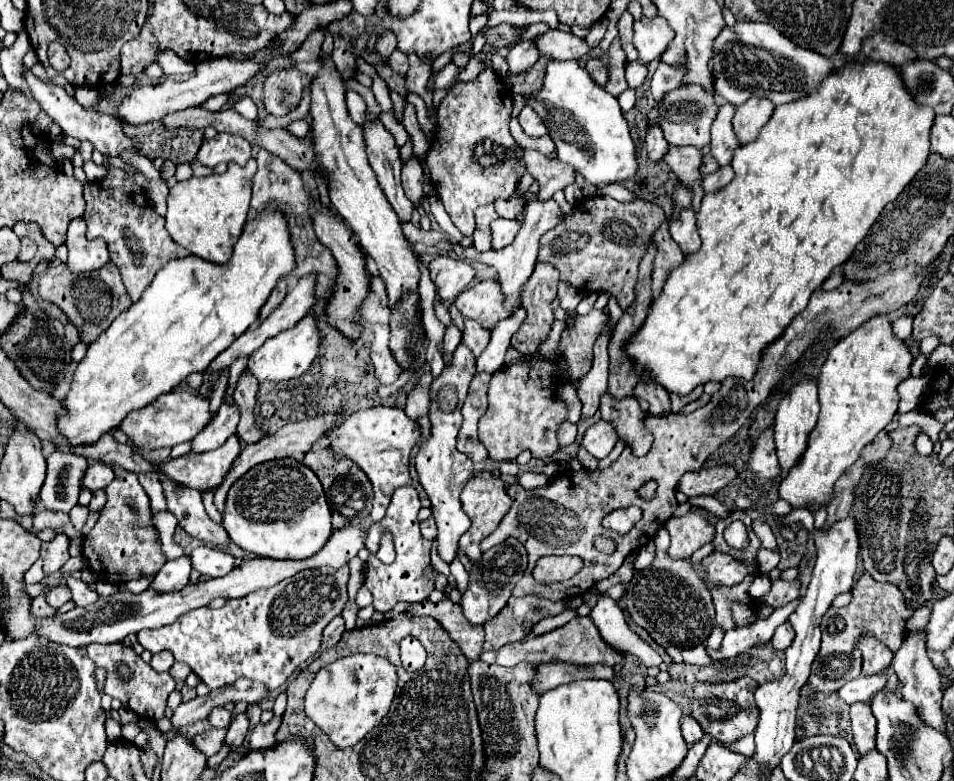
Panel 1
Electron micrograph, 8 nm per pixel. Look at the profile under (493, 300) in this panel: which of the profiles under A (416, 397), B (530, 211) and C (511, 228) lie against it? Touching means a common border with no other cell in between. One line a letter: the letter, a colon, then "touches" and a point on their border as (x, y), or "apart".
A: apart
B: touches (504, 296)
C: apart

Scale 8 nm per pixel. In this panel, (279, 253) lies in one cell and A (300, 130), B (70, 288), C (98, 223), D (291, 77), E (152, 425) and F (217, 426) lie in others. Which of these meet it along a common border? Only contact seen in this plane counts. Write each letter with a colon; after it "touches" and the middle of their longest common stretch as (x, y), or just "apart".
A: apart
B: touches (111, 322)
C: touches (157, 271)
D: apart
E: touches (147, 404)
F: apart

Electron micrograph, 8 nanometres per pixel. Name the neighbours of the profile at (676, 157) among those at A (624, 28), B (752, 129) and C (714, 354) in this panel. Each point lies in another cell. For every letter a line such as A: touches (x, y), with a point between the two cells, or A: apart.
A: apart
B: apart
C: touches (700, 203)

